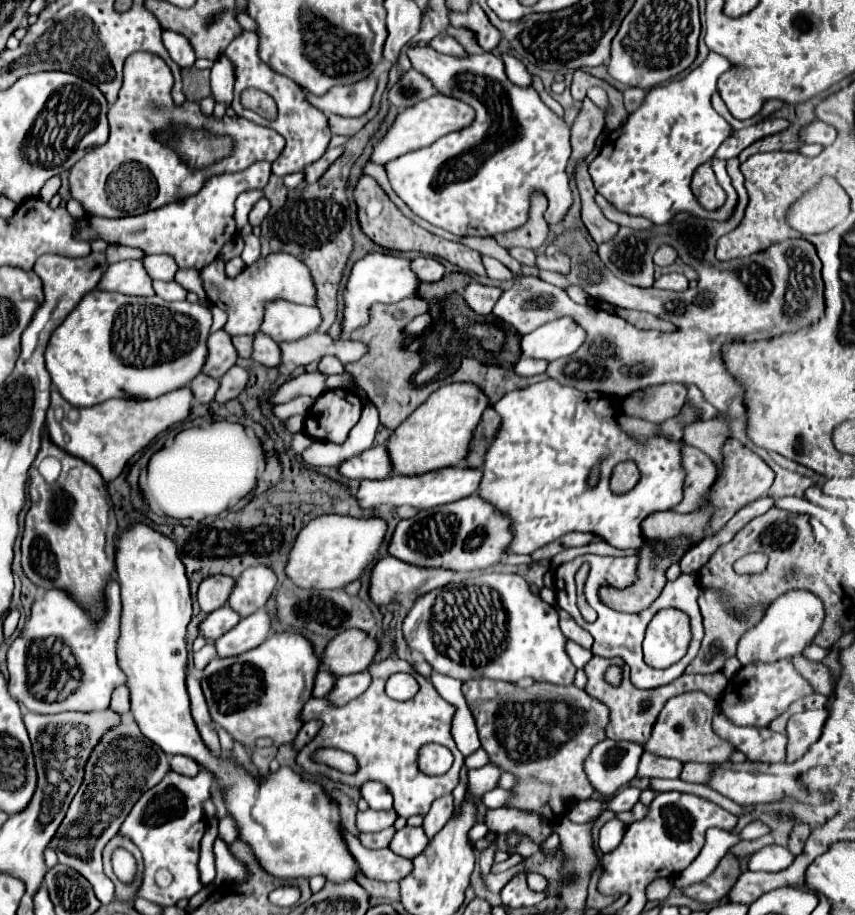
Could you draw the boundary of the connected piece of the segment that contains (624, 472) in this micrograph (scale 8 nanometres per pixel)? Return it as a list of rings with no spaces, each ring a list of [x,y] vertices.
[[[622,463],[622,465],[614,467],[612,491],[614,493],[628,493],[634,489],[634,485],[638,485],[638,481],[640,481],[638,467],[634,463]]]

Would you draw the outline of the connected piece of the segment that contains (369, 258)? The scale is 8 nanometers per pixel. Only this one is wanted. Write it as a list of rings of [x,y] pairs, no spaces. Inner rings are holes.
[[[370,253],[366,257],[362,257],[360,261],[354,263],[352,273],[348,277],[348,285],[344,289],[344,301],[346,301],[346,309],[344,309],[344,337],[348,337],[350,331],[354,331],[356,327],[362,327],[368,321],[368,307],[372,303],[398,303],[406,297],[416,297],[418,295],[418,287],[420,287],[420,279],[418,275],[412,271],[412,261],[406,257],[394,257],[394,255],[386,255],[386,253]]]

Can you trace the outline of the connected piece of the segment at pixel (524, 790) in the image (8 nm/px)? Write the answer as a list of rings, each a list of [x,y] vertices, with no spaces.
[[[492,679],[464,681],[462,693],[476,719],[482,749],[488,751],[492,763],[500,765],[504,771],[512,771],[518,777],[518,785],[514,787],[516,797],[508,803],[508,807],[522,807],[528,811],[536,811],[548,821],[556,823],[568,809],[568,805],[558,805],[558,803],[592,797],[594,787],[584,771],[584,761],[592,753],[594,745],[608,739],[606,727],[610,723],[610,709],[600,699],[588,695],[584,689],[578,689],[576,685],[560,687],[554,683],[534,683],[532,687],[524,689],[514,683],[492,681]]]

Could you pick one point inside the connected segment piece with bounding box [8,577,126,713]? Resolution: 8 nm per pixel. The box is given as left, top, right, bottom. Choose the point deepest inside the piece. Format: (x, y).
(56, 614)

